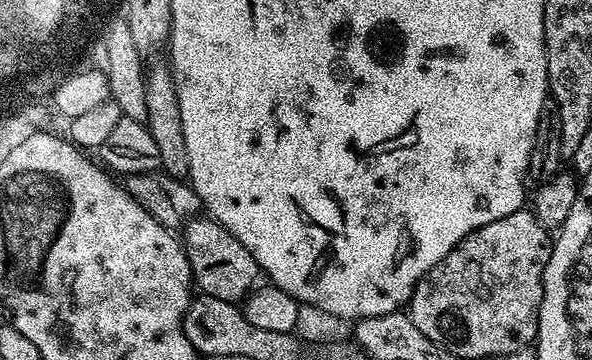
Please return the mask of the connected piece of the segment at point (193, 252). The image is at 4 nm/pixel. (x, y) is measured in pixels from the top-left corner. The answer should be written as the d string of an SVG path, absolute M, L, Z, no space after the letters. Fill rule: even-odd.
M199 215L186 222L180 233L180 240L190 264L193 284L197 288L199 285L202 293L238 303L259 284L260 270L256 259L252 259L248 247L244 247L244 243L240 243L240 239L230 234L220 222L209 216Z

